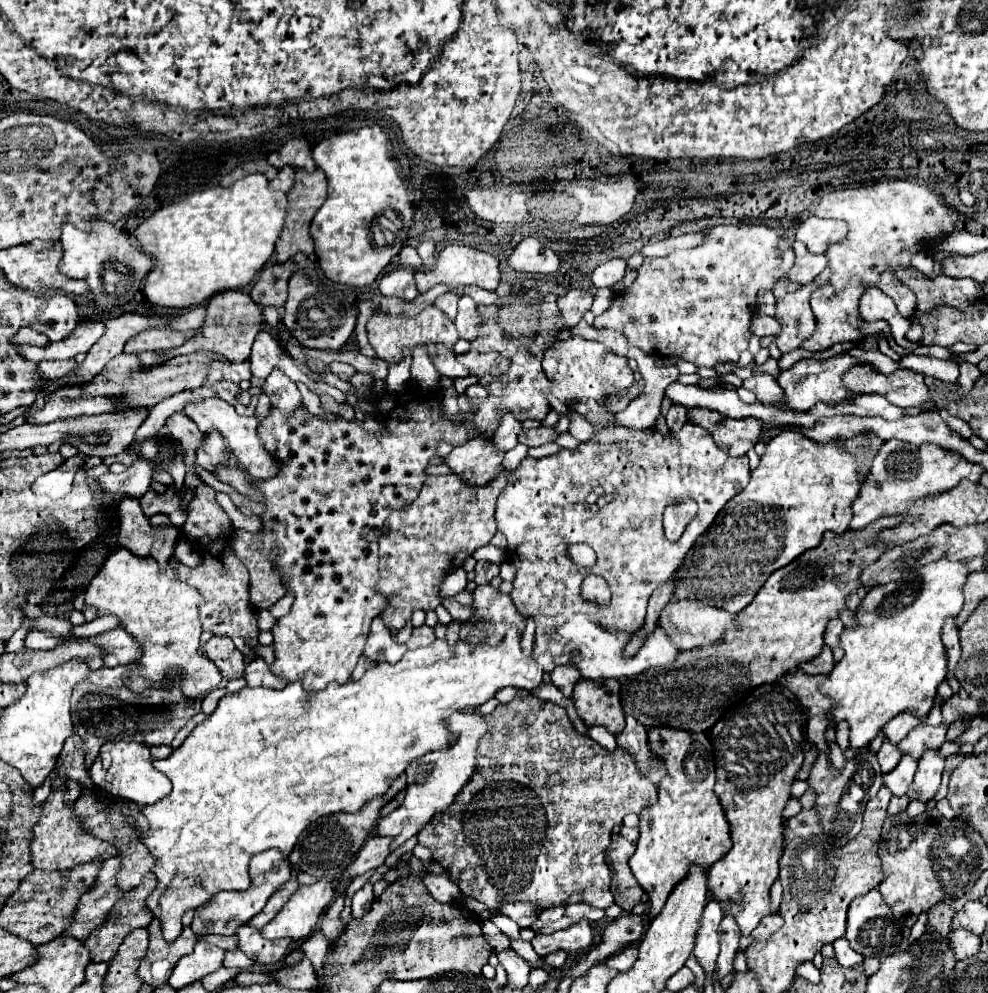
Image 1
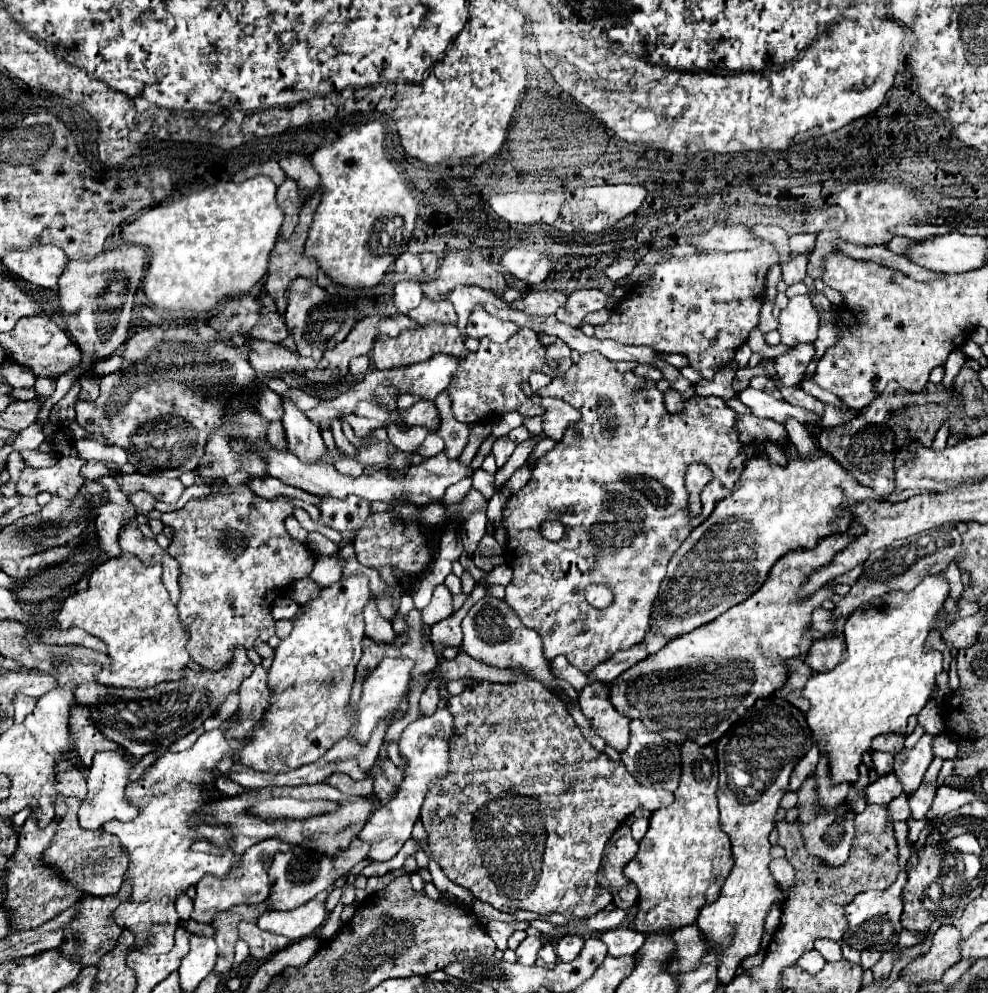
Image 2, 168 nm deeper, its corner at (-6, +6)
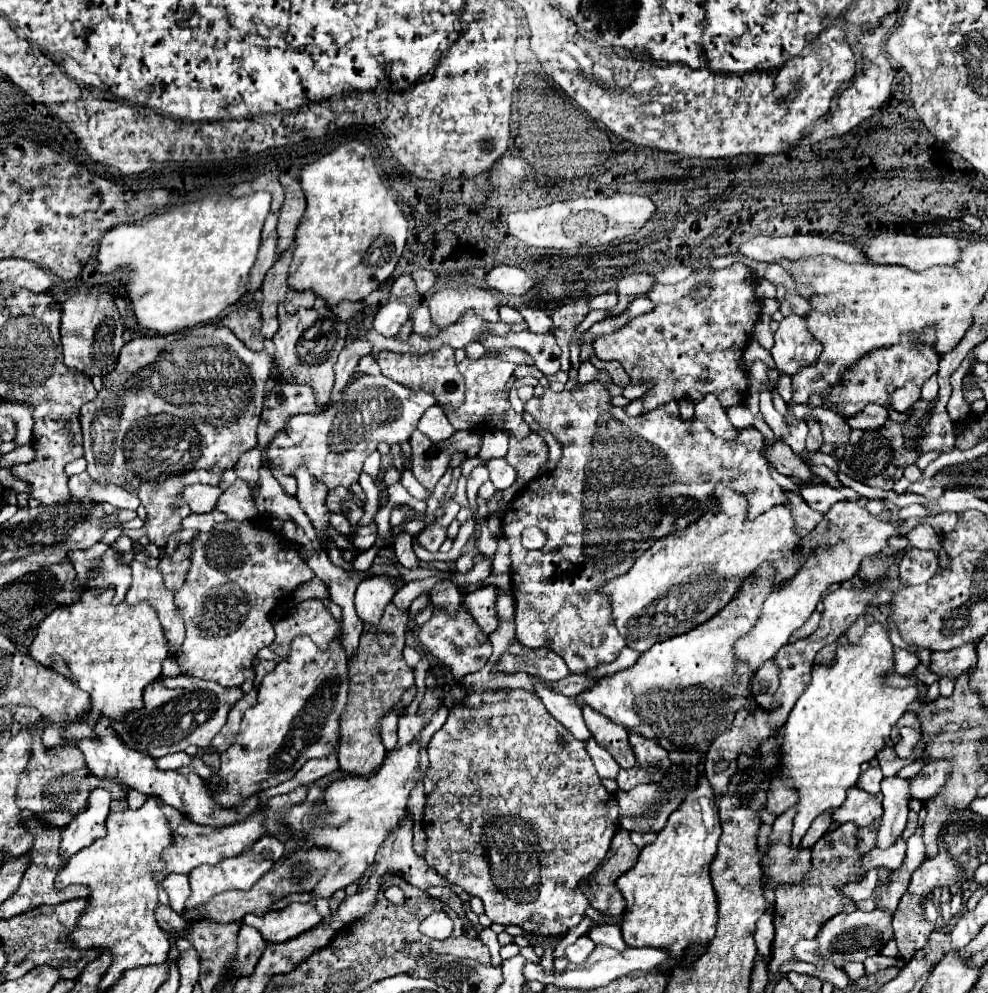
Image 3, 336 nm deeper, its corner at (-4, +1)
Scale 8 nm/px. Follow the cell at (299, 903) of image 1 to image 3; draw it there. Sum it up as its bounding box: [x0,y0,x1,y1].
[244,903,322,943]

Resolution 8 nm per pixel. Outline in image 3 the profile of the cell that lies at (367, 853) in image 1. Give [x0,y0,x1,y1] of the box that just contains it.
[182,849,336,923]

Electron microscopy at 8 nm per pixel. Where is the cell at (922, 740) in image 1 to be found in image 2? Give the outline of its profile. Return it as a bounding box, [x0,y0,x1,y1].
[894,732,936,794]

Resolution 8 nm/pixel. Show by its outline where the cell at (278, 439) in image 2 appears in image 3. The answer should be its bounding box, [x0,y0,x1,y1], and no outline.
[272,471,297,496]

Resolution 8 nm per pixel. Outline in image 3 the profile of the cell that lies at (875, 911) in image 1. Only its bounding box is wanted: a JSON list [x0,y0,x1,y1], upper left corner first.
[816,909,892,967]

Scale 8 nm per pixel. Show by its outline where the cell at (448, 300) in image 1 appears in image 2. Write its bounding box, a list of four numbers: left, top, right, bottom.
[408,298,458,324]

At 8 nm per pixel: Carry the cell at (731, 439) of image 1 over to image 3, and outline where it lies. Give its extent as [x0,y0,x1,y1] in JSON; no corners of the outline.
[764,439,814,485]

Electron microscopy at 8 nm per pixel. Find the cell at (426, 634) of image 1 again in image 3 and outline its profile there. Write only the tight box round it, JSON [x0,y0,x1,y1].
[338,603,414,777]

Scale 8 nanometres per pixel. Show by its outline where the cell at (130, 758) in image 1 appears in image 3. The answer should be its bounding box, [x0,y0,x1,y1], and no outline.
[60,789,110,859]

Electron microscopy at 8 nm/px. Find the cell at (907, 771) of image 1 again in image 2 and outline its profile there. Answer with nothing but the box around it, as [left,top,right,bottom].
[866,774,902,804]

